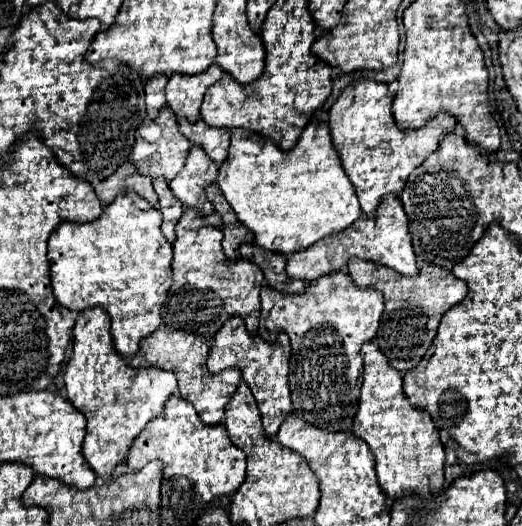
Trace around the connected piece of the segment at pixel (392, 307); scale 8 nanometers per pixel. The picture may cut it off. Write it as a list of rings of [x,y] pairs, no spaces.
[[[355,258],[349,262],[349,276],[357,288],[375,288],[383,292],[385,314],[377,332],[377,346],[387,356],[389,364],[399,372],[409,372],[423,360],[437,334],[441,316],[467,296],[467,284],[435,264],[425,264],[421,274],[415,278],[405,278],[391,268]]]

